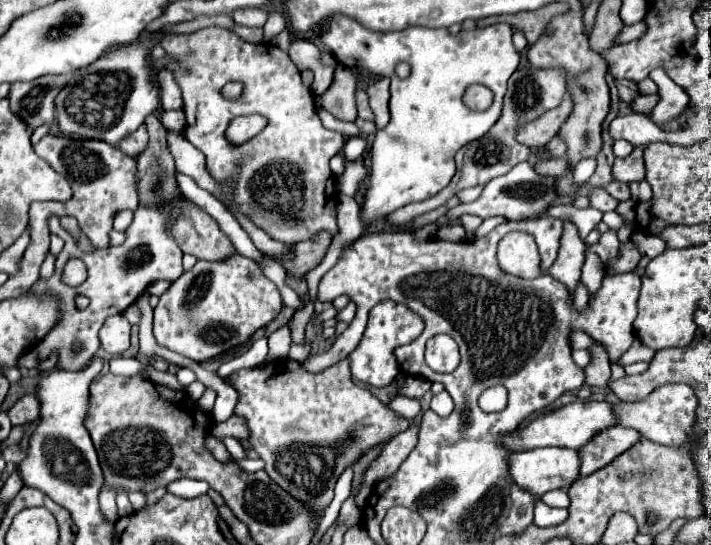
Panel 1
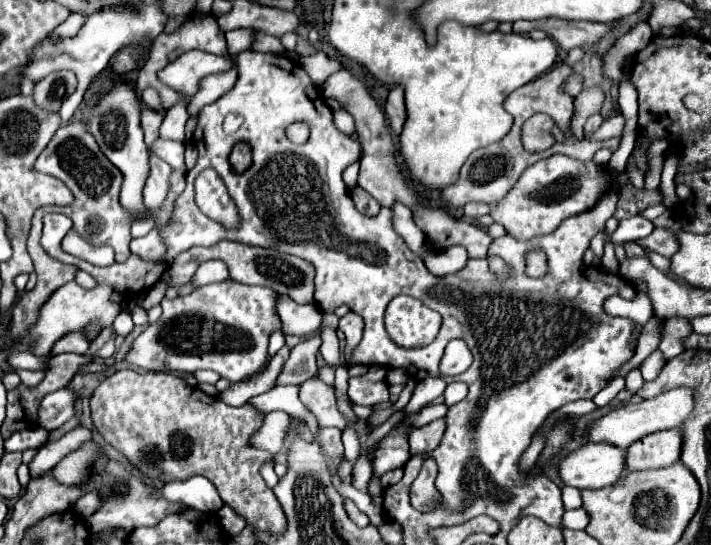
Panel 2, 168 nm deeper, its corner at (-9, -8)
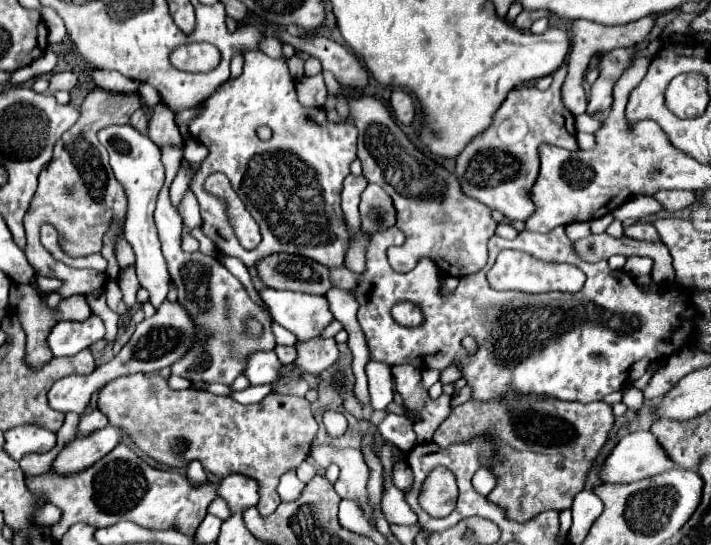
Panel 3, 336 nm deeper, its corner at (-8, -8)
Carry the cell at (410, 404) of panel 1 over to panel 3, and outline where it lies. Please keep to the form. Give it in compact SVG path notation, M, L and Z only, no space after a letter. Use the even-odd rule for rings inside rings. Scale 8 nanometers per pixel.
M317 337L317 339L311 339L307 343L297 343L295 347L297 347L295 365L299 365L303 371L309 371L315 375L333 367L339 359L335 339Z

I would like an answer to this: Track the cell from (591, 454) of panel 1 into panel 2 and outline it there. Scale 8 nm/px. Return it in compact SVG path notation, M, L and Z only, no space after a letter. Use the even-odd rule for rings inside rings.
M668 429L646 435L628 447L628 469L660 469L676 463L682 451L682 431Z

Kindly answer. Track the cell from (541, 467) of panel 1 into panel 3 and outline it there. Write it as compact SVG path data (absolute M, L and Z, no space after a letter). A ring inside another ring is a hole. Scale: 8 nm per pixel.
M637 431L619 439L615 449L607 455L599 479L603 483L633 483L673 467L651 431Z

